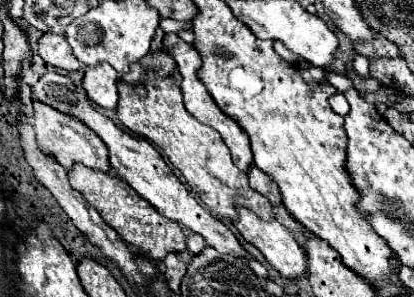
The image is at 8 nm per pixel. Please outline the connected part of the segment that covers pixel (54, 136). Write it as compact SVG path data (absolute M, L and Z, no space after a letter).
M35 101L33 103L33 129L37 135L37 145L41 149L45 149L47 155L51 155L59 165L63 165L67 171L75 165L75 163L83 163L89 169L95 171L111 171L111 163L109 163L109 153L107 153L107 145L101 141L99 135L95 135L87 125L83 125L83 121L79 121L77 117L59 113L57 109Z

